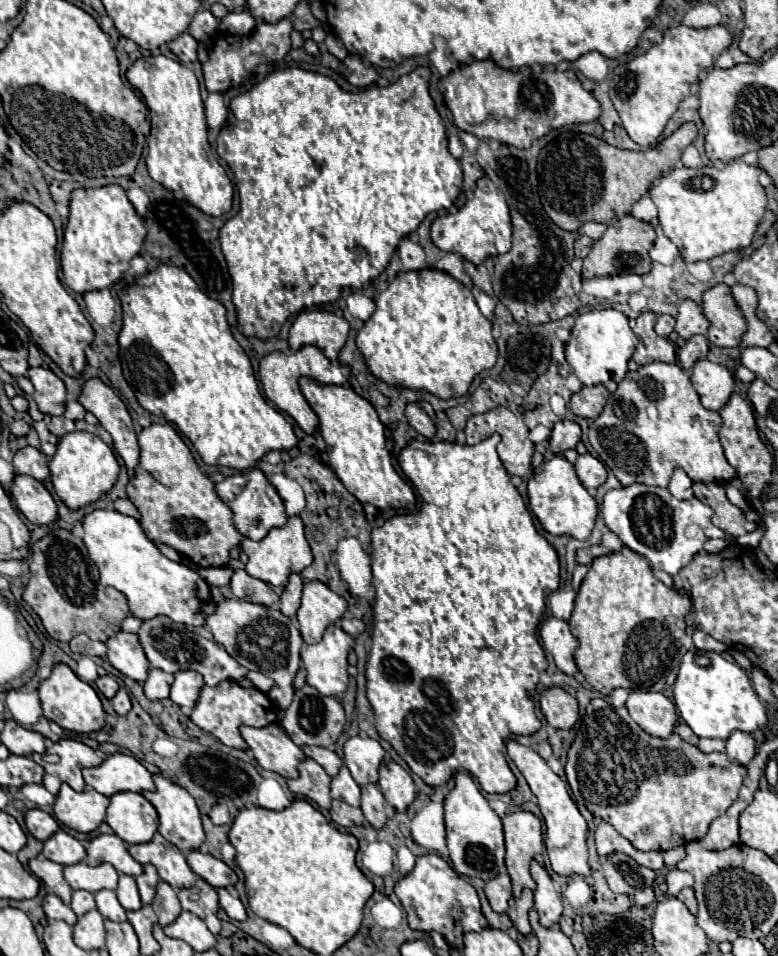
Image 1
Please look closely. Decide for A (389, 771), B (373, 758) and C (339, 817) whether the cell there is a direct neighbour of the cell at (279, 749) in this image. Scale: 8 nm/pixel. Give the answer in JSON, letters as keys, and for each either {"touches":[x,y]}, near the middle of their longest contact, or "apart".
{"A":"apart","B":"apart","C":"apart"}

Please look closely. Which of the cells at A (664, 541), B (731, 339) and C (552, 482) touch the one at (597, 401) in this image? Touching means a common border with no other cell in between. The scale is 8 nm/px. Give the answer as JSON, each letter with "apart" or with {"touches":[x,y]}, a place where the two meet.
{"A":"apart","B":"apart","C":"apart"}

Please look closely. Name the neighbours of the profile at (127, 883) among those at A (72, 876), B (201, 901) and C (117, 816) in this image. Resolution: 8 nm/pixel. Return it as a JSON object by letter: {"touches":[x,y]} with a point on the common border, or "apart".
{"A":{"touches":[117,882]},"B":"apart","C":"apart"}

